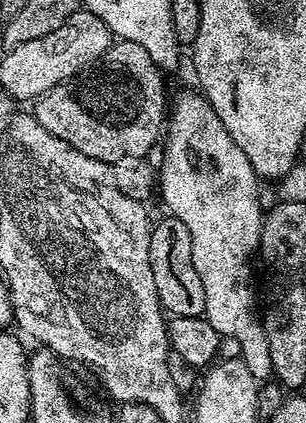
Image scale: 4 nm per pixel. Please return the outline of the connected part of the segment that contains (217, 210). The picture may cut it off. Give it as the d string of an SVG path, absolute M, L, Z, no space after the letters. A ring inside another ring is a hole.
M183 90L179 95L172 97L169 102L169 119L165 126L165 142L167 138L167 147L163 150L163 170L161 166L161 171L158 173L158 181L161 189L161 194L163 190L163 202L168 206L170 217L181 220L181 224L185 224L185 228L189 228L189 236L193 236L193 268L197 268L197 276L201 276L201 284L205 288L205 308L203 309L203 314L209 320L209 324L213 324L213 328L217 328L217 332L224 339L232 338L233 341L239 345L239 350L237 350L238 357L242 358L245 362L247 368L258 380L267 380L272 377L271 373L271 361L269 360L269 340L265 340L265 332L263 331L263 319L257 313L257 286L251 283L251 257L254 259L256 257L257 251L259 249L259 241L261 240L261 228L263 227L263 220L265 217L265 205L259 199L259 185L261 185L261 179L258 174L256 174L253 164L249 164L249 156L245 156L245 152L241 152L241 148L237 148L237 144L233 144L233 136L229 136L229 128L225 128L225 124L221 124L221 116L217 116L217 112L213 112L213 108L208 104L207 99L203 97L202 93L194 92L195 94L190 94L189 91Z

